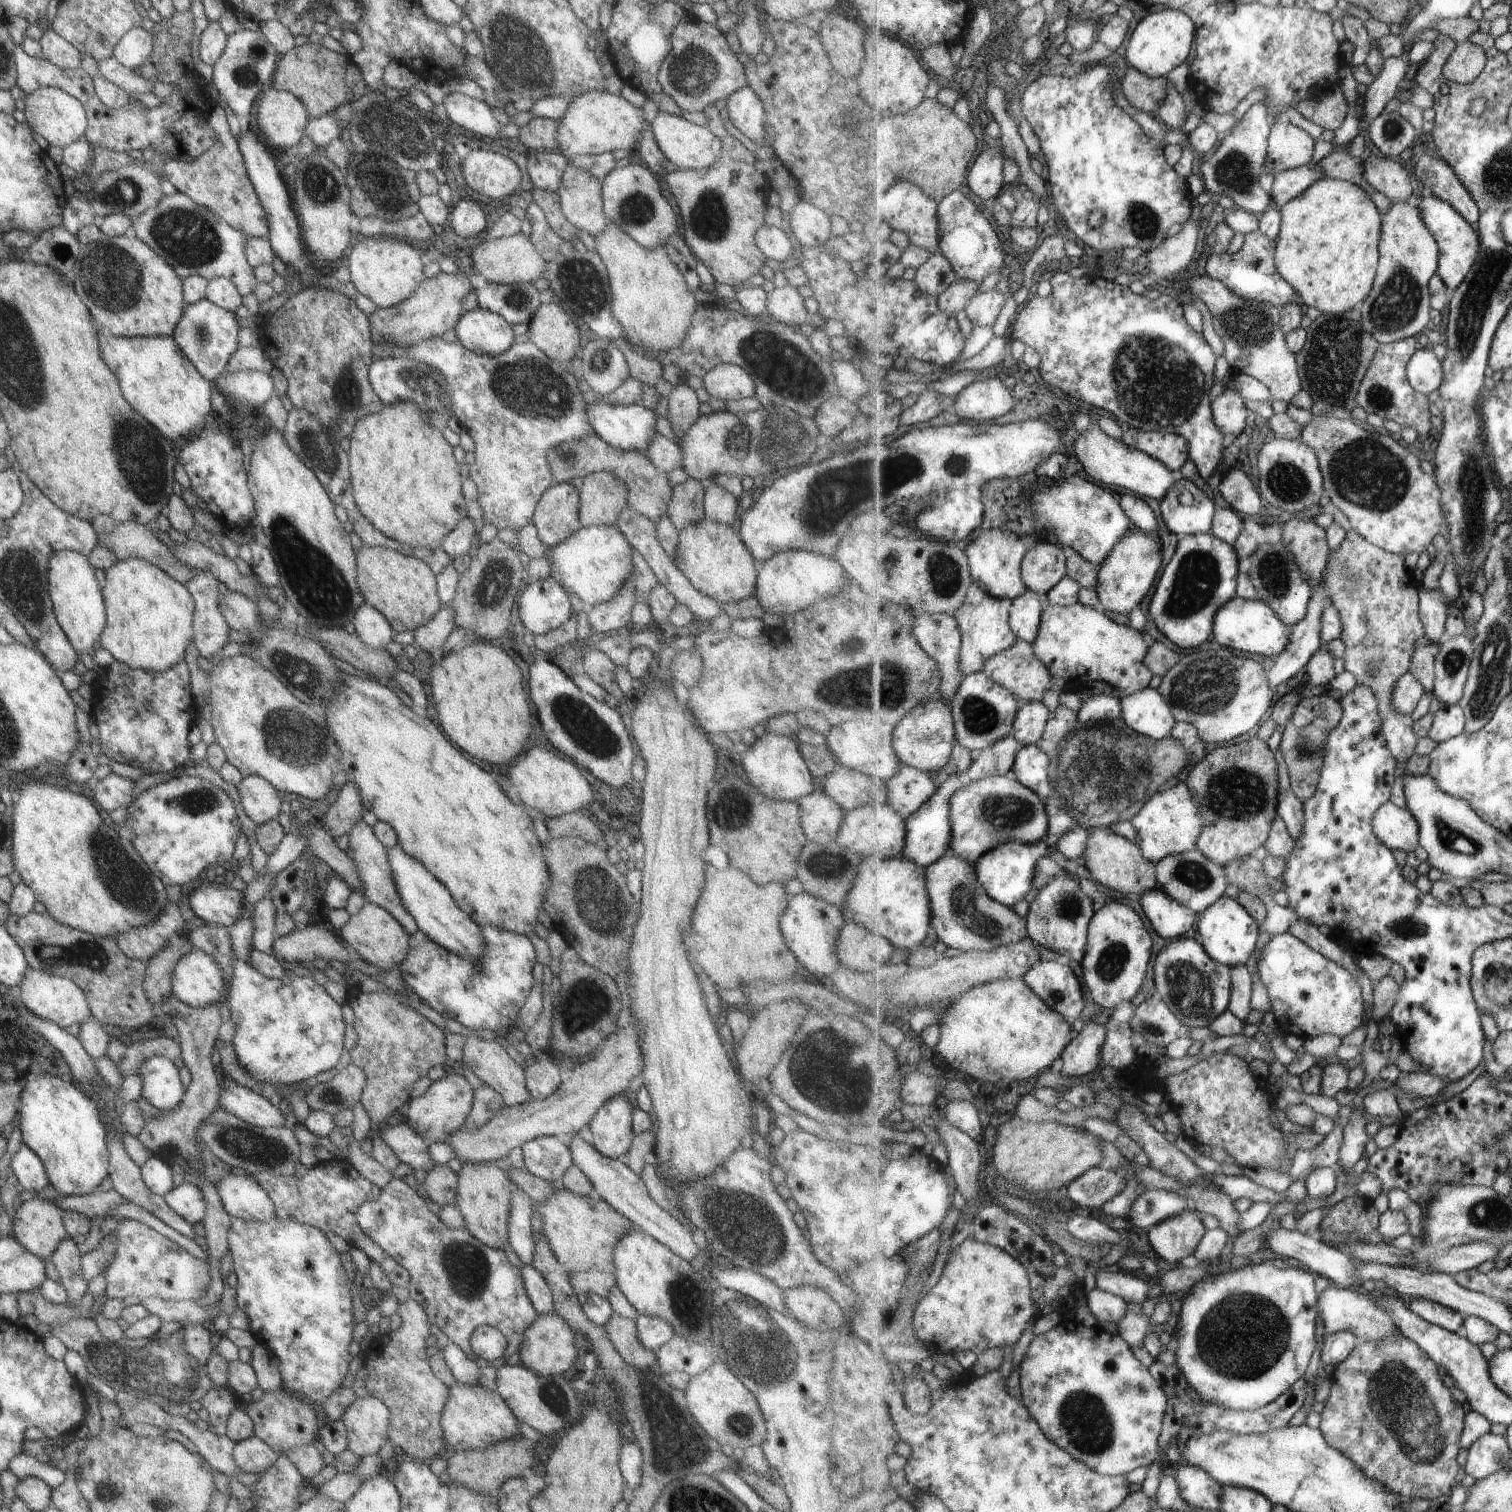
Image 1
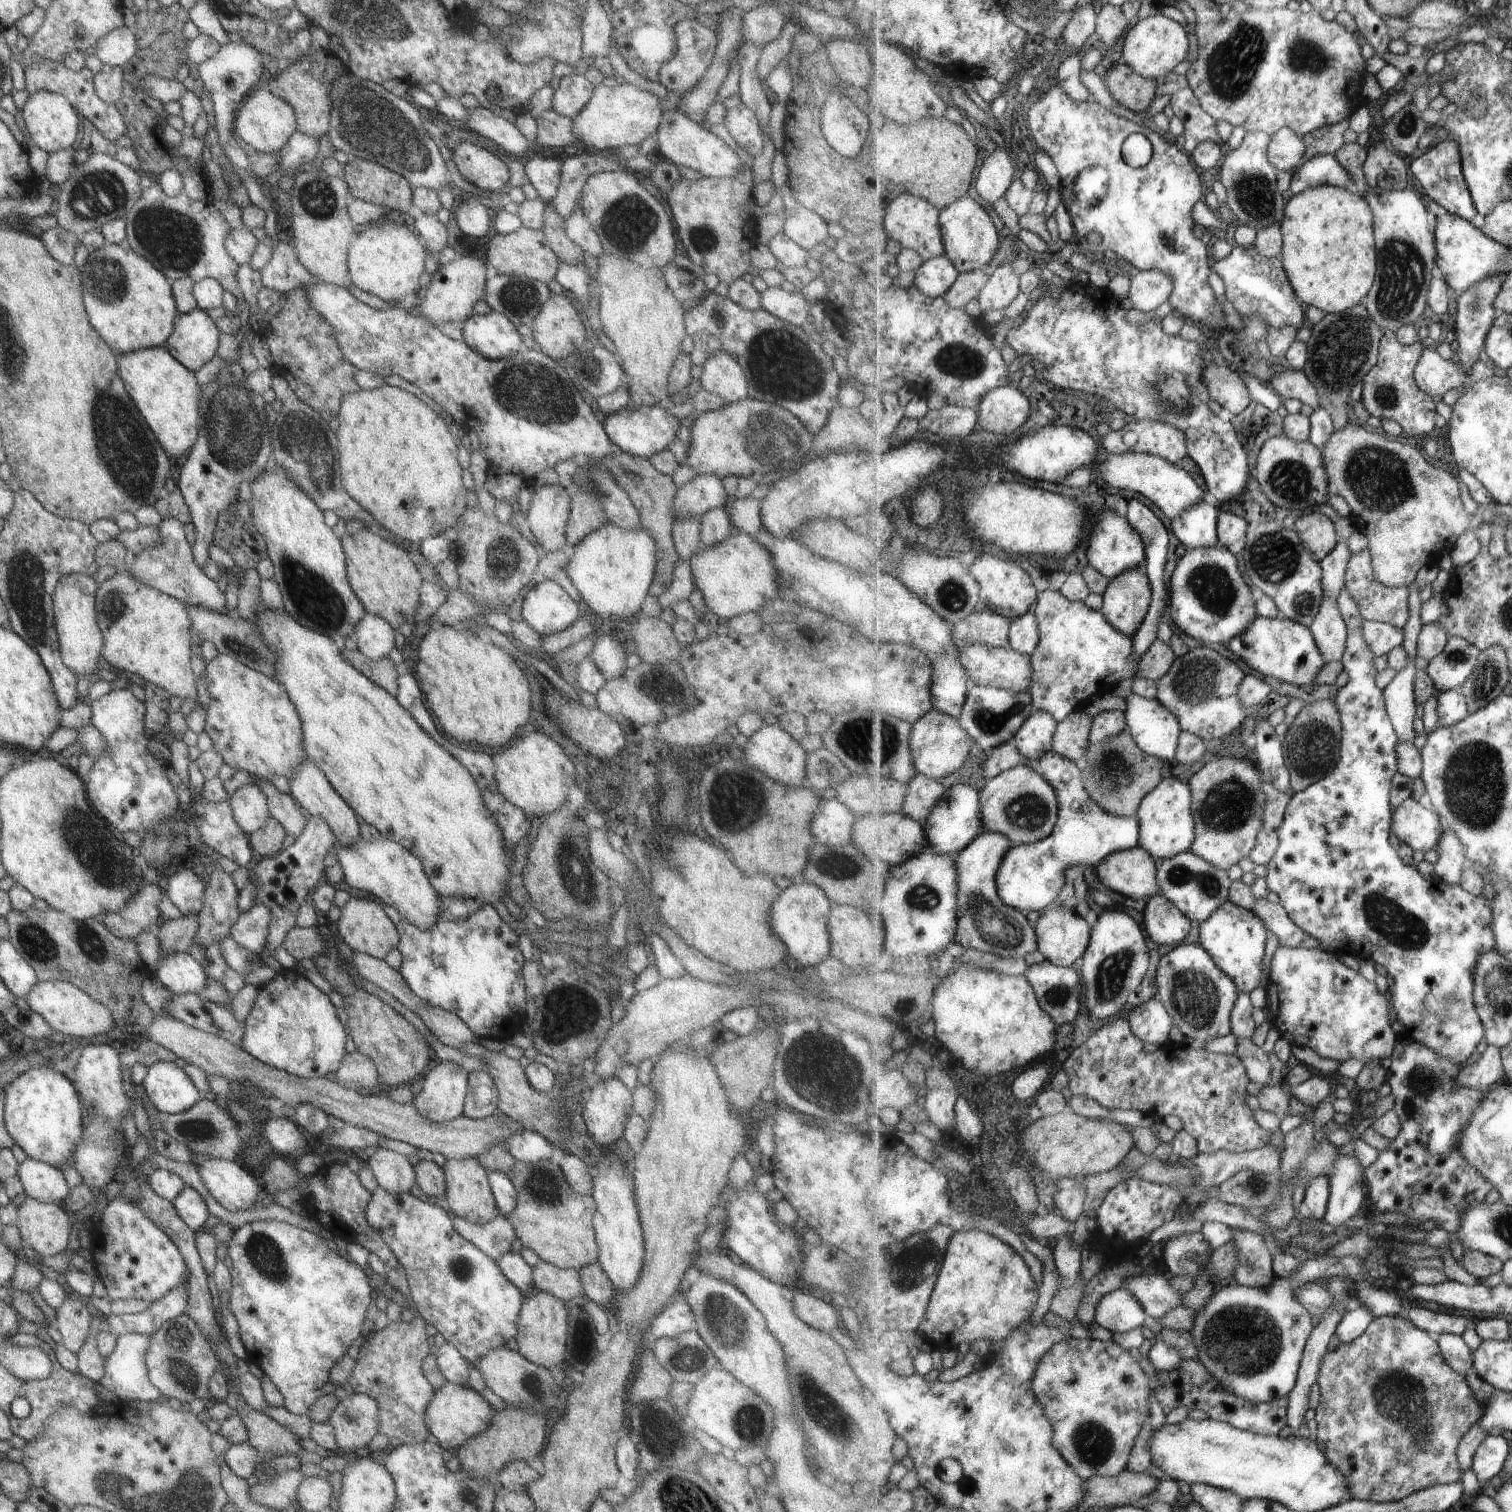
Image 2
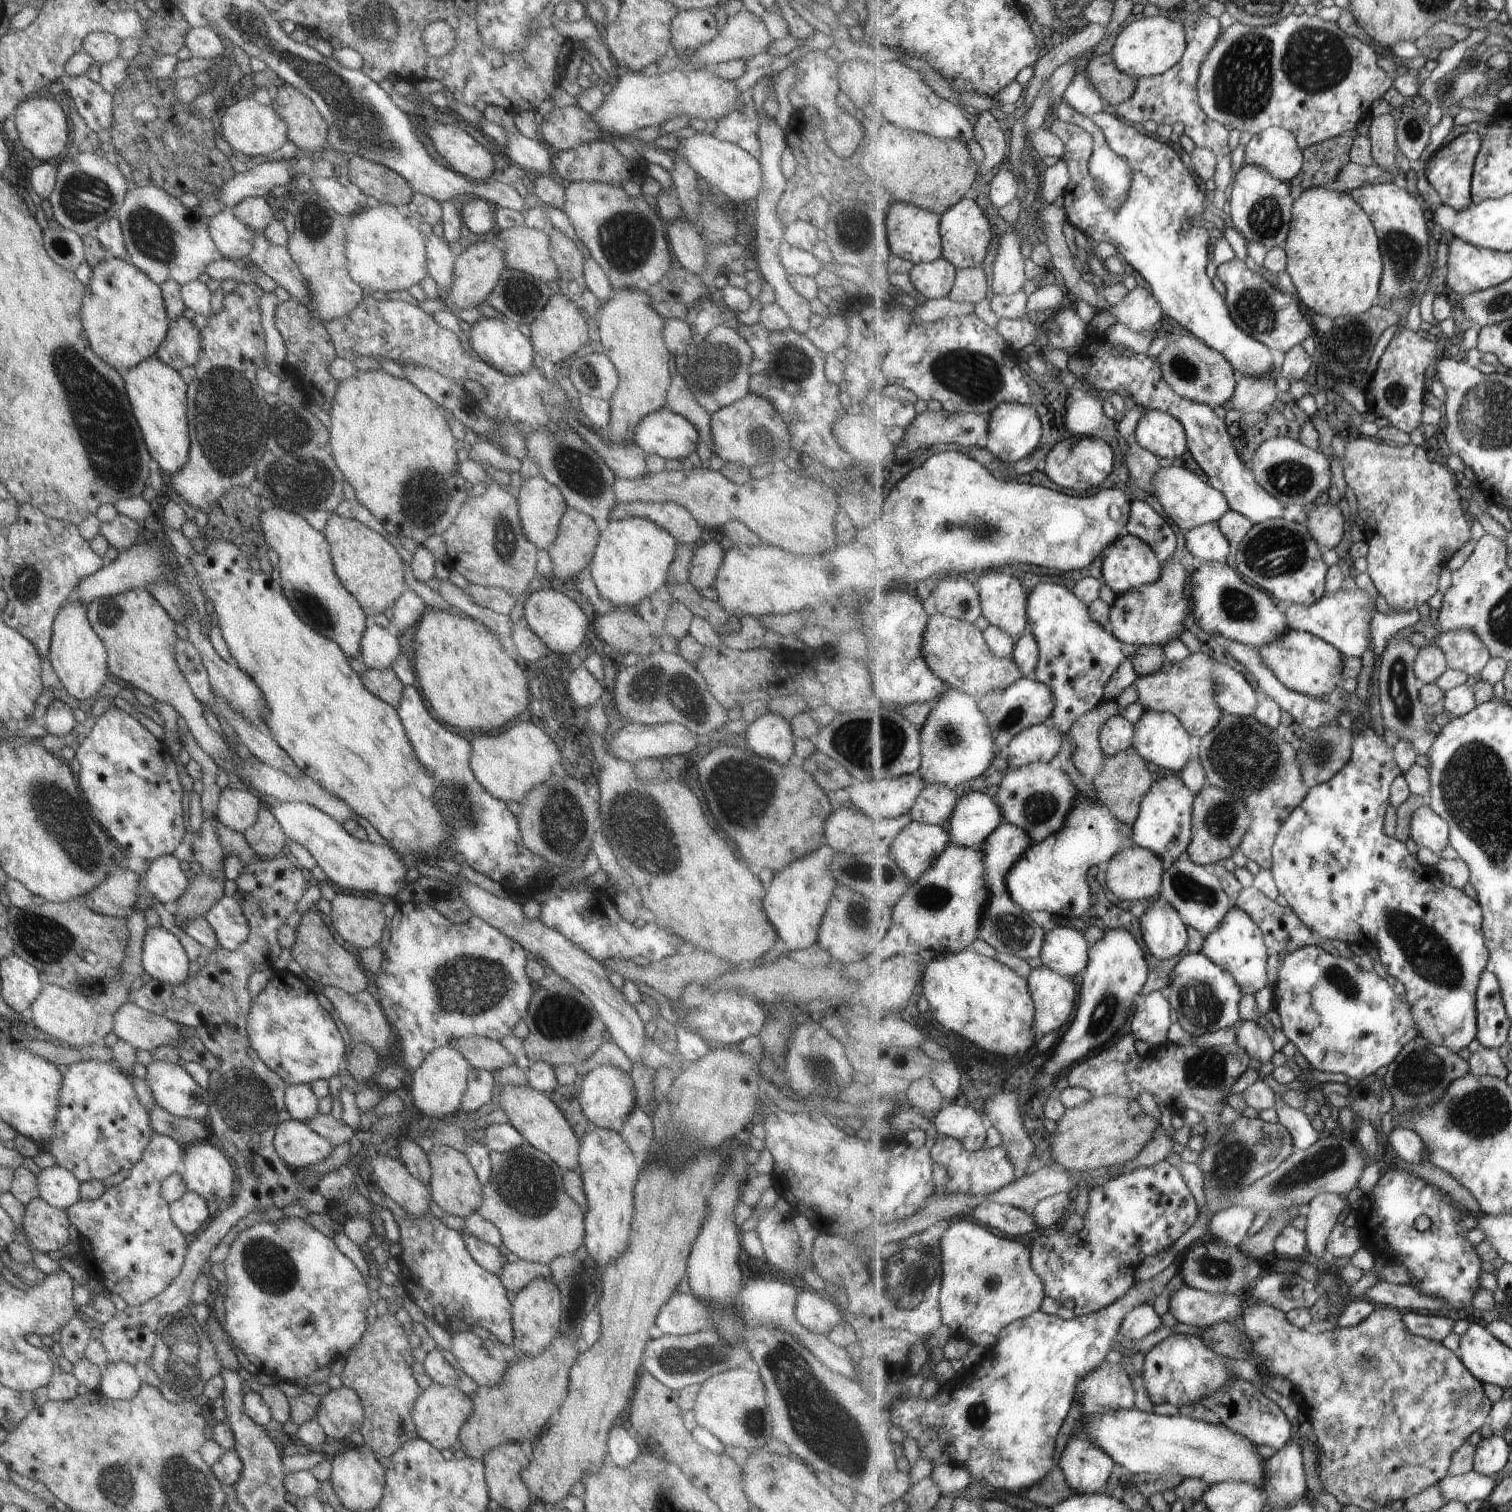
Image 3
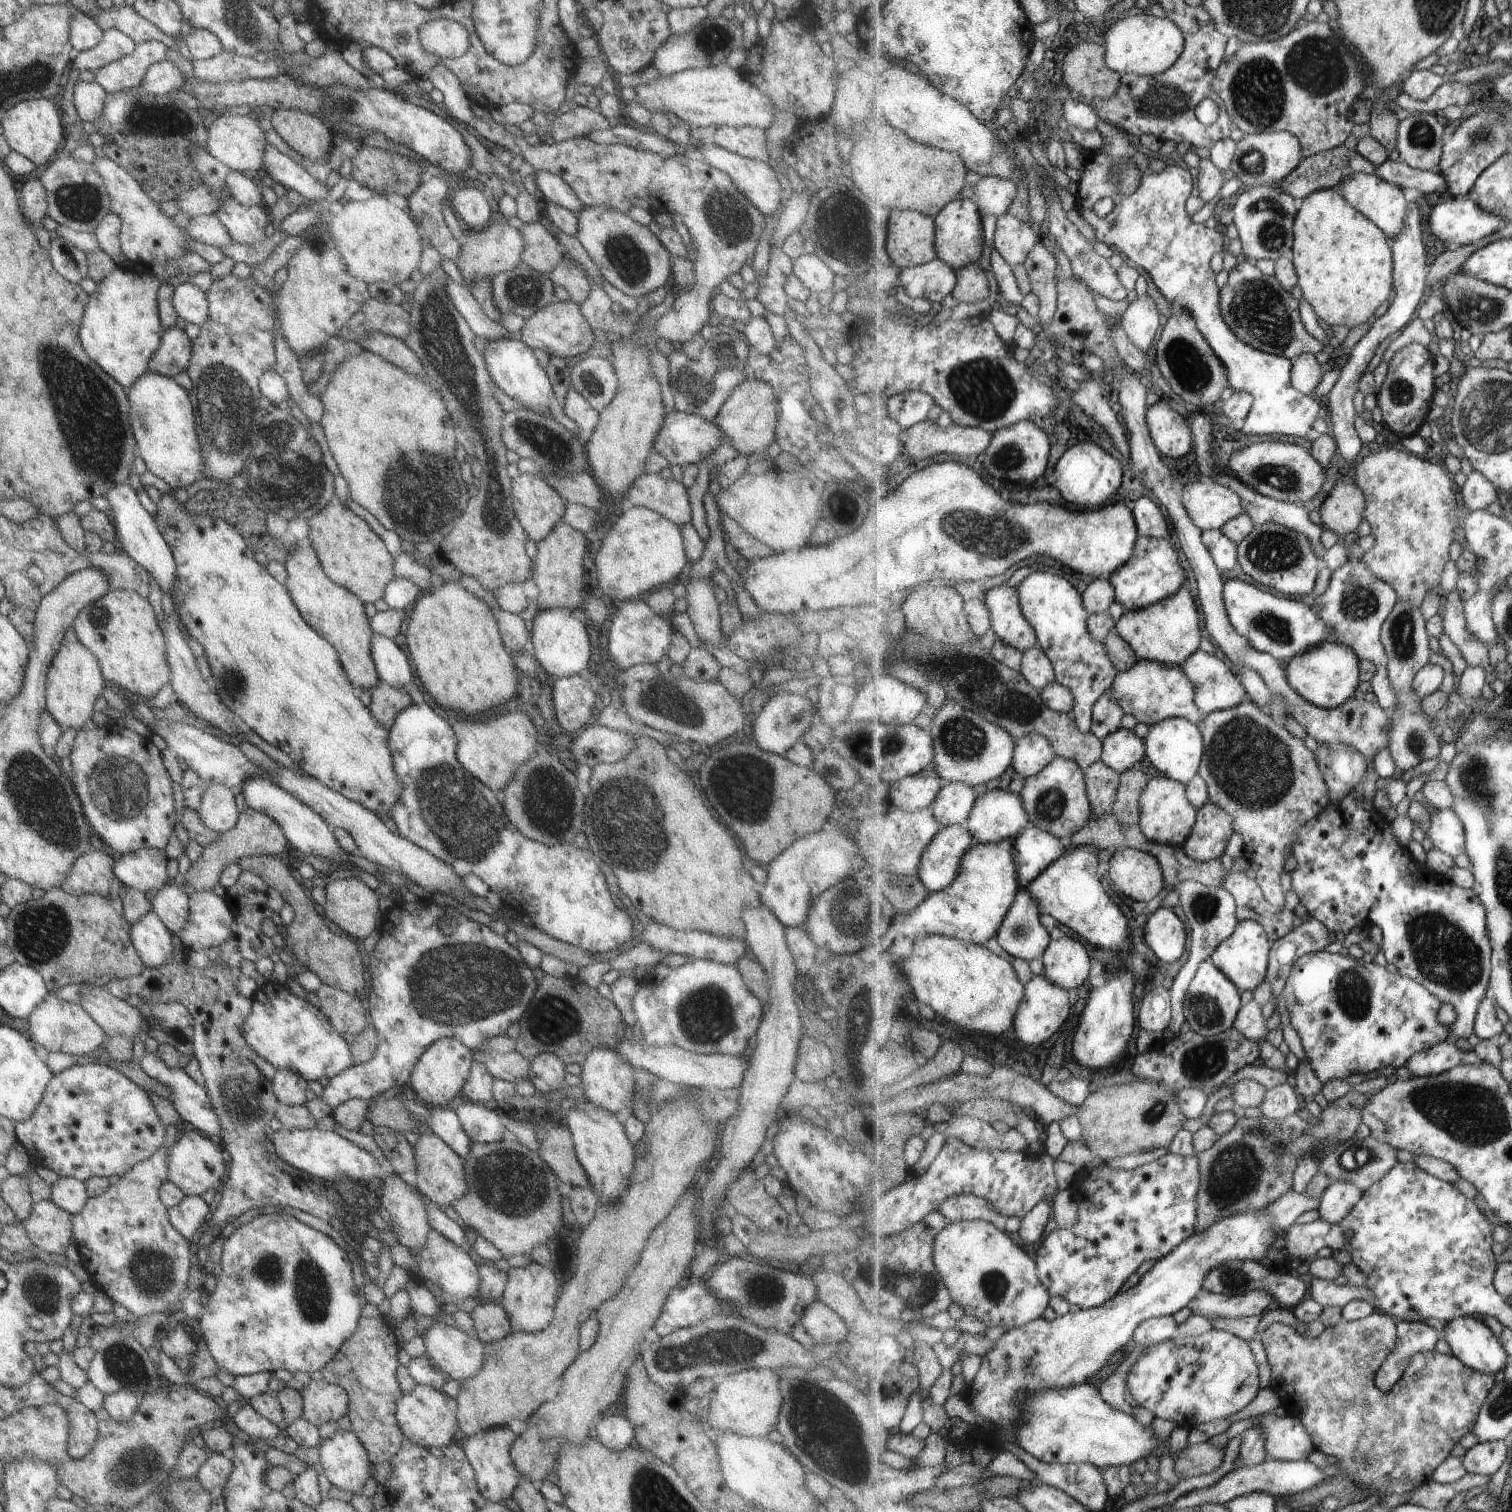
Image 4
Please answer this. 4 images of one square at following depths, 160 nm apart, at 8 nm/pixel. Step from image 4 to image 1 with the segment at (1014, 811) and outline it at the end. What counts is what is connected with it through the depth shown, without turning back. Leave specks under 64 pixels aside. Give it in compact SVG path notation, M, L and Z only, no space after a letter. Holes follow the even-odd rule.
M967 772L949 776L923 806L906 819L907 841L905 841L904 852L901 856L916 862L922 867L928 867L944 857L945 853L949 853L952 844L952 798L969 782L970 776Z

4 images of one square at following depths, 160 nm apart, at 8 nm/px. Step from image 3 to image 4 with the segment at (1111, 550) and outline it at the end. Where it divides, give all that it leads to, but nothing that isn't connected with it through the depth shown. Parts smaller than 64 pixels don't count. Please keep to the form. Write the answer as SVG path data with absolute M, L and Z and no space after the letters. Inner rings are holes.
M1140 536L1131 562L1117 570L1110 580L1115 588L1116 601L1125 606L1127 611L1133 612L1157 602L1165 602L1165 598L1173 598L1173 594L1181 594L1181 588L1189 586L1185 572L1179 562L1179 552L1170 539Z

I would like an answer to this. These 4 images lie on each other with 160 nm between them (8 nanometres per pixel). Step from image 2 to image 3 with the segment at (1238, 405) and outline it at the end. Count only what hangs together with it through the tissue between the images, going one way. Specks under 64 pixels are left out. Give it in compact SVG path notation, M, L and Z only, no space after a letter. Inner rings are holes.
M1187 332L1186 335L1175 334L1173 337L1157 358L1165 381L1177 394L1192 399L1193 402L1228 408L1231 398L1236 394L1239 379L1232 363L1217 350L1206 346L1191 332Z

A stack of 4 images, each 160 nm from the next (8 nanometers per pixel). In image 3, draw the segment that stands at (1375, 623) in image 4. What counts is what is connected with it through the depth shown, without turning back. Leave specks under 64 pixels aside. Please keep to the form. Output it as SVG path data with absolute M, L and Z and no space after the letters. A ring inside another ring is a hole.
M1360 589L1353 592L1339 590L1334 595L1323 597L1319 603L1313 606L1303 606L1286 602L1277 602L1281 611L1287 615L1288 626L1296 631L1305 631L1324 639L1325 642L1332 643L1337 650L1340 650L1345 657L1361 657L1371 644L1371 606L1376 608L1377 596L1371 604L1369 596Z

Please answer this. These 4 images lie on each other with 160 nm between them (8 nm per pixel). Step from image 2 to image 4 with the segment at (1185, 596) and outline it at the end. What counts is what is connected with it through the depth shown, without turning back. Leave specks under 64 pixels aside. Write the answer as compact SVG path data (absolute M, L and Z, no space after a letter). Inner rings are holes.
M1225 577L1223 590L1226 610L1233 628L1249 642L1255 650L1271 654L1278 661L1289 662L1307 650L1335 643L1335 628L1331 628L1317 608L1307 606L1287 596L1275 596L1263 588Z

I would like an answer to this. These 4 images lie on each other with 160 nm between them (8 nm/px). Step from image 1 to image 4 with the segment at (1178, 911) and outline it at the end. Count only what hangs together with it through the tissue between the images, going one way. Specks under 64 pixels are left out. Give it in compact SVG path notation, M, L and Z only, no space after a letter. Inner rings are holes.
M1160 908L1150 916L1145 932L1147 944L1163 962L1175 963L1185 955L1187 932L1181 918L1169 908Z

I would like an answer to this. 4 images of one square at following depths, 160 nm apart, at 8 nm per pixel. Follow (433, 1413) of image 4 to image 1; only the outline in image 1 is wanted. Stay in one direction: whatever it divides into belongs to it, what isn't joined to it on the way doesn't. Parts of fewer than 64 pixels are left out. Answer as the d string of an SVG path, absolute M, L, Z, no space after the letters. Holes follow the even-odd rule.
M455 1384L448 1388L448 1397L440 1412L440 1425L446 1451L484 1449L497 1441L520 1435L518 1420L503 1399L493 1390L481 1385Z

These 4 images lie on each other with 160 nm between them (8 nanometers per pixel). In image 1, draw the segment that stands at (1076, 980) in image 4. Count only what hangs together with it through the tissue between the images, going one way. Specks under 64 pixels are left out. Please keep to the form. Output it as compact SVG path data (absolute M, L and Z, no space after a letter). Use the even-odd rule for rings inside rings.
M1069 873L1054 876L1047 886L1039 888L1037 897L1030 904L1025 916L1028 934L1037 944L1080 963L1088 952L1088 928L1096 911L1079 880Z

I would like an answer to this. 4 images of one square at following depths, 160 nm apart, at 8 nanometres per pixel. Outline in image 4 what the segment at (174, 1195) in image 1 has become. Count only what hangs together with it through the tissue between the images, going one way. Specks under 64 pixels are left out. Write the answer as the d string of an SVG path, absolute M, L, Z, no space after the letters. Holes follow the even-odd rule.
M185 1195L177 1205L166 1210L171 1228L188 1242L207 1214L209 1214L209 1206L199 1195Z

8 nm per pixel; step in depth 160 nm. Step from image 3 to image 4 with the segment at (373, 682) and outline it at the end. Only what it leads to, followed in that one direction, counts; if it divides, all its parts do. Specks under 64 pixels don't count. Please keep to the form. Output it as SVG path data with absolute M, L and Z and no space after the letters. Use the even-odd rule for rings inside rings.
M377 682L377 686L370 689L371 702L369 702L368 710L371 718L384 728L391 727L395 716L405 710L407 706L411 706L411 698L407 695L404 688L391 688L383 682Z

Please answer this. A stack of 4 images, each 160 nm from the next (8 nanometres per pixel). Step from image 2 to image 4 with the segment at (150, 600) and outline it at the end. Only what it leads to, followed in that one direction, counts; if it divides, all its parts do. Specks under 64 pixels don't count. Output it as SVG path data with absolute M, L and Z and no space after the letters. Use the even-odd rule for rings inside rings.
M122 589L107 590L101 598L81 608L79 614L73 618L70 628L79 646L83 646L85 650L89 650L89 654L93 654L102 678L119 690L149 702L161 686L169 683L170 674L165 660L163 634L157 628L155 614L146 598Z

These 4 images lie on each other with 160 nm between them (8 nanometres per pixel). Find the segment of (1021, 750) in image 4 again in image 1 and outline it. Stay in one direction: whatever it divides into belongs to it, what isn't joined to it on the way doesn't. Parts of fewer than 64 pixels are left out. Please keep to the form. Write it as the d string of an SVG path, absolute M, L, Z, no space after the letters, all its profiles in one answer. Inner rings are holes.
M1026 701L1014 722L1012 735L1023 745L1035 745L1043 736L1050 717L1050 708L1039 701Z

